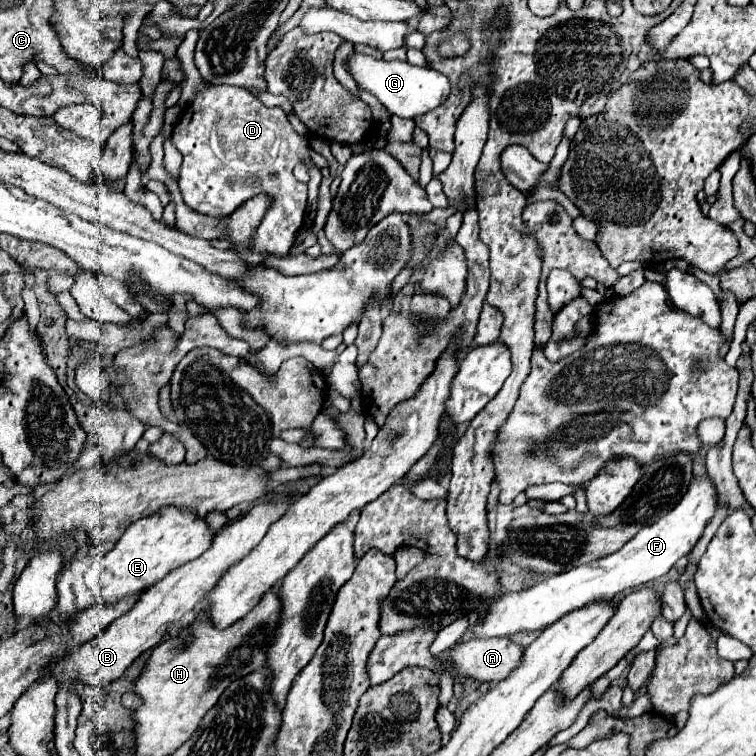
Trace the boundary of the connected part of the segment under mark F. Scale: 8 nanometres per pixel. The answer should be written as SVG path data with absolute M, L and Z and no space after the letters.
M695 476L687 492L675 504L675 508L669 510L657 522L641 528L639 534L635 534L621 550L605 558L593 560L591 564L577 566L573 570L539 580L527 590L509 592L509 594L499 596L495 602L491 602L489 610L485 612L483 620L473 628L473 632L479 638L497 638L497 636L511 636L521 630L547 628L549 624L553 624L557 618L561 618L569 610L581 608L595 598L611 600L617 594L619 596L627 594L629 588L659 580L671 570L671 566L679 558L689 556L693 546L699 542L707 522L715 516L717 502L719 502L719 494L711 478Z

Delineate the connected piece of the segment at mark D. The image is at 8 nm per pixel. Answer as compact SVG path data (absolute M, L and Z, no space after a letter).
M211 86L197 94L197 98L187 106L183 116L173 128L171 142L175 148L183 154L181 164L181 178L179 178L179 190L183 196L183 202L201 214L211 216L229 216L233 210L237 210L245 200L265 192L273 198L273 206L269 208L267 216L257 228L255 234L255 250L249 254L241 254L241 258L249 264L259 264L263 252L273 252L285 256L289 248L293 246L295 234L303 224L303 214L307 208L307 184L297 182L293 176L293 168L311 158L311 144L307 136L301 136L293 130L289 124L285 112L281 108L267 108L261 104L255 96L251 96L247 90L237 86Z

